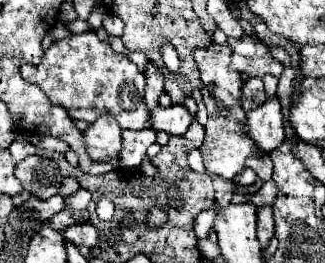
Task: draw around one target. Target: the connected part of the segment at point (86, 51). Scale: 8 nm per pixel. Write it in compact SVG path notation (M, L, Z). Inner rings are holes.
M94 31L70 35L54 41L44 53L40 65L22 65L20 75L36 83L50 103L64 107L70 119L82 119L86 123L96 121L100 115L112 115L122 129L144 129L148 121L148 109L144 103L146 77L140 69L120 53L114 53L108 41L100 41Z

